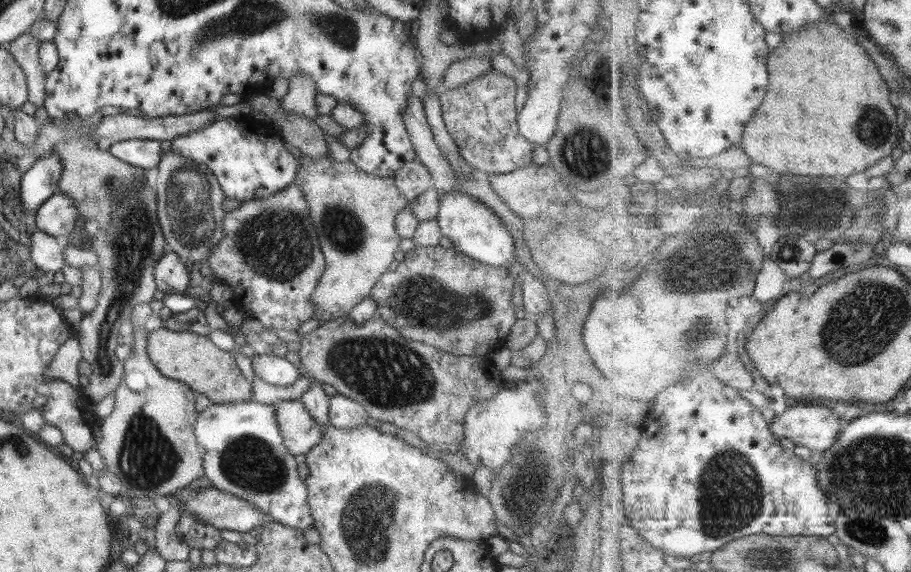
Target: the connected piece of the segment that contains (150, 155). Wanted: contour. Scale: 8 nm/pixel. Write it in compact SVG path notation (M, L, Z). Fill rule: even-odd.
M127 139L114 142L107 151L120 161L142 170L157 166L161 158L159 141L152 140Z

